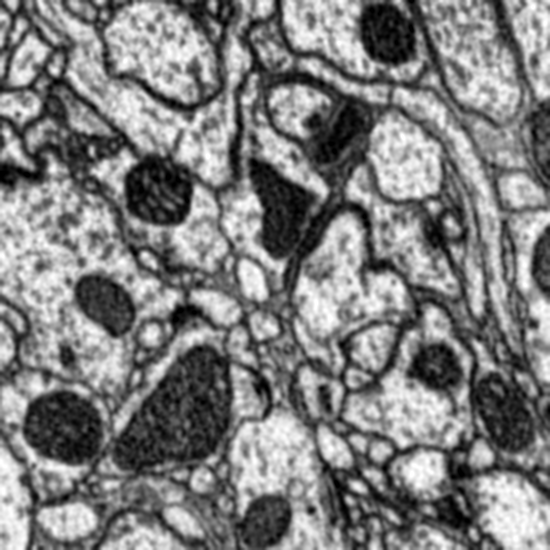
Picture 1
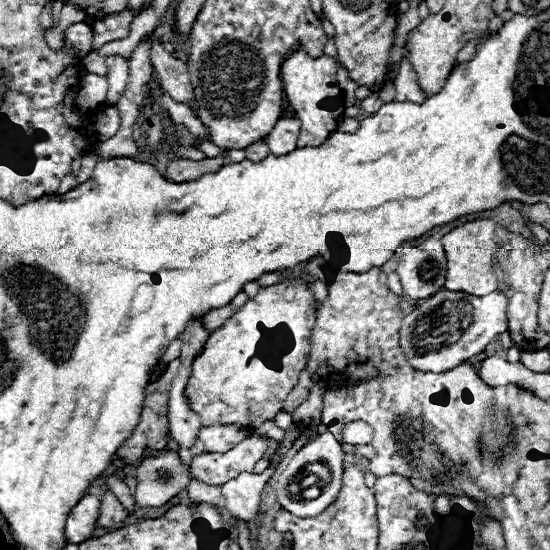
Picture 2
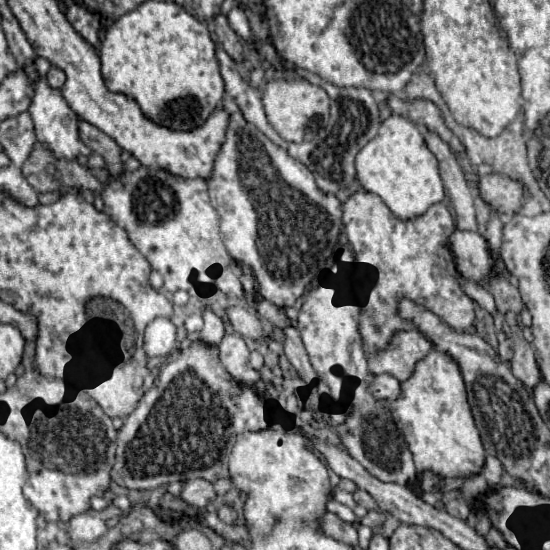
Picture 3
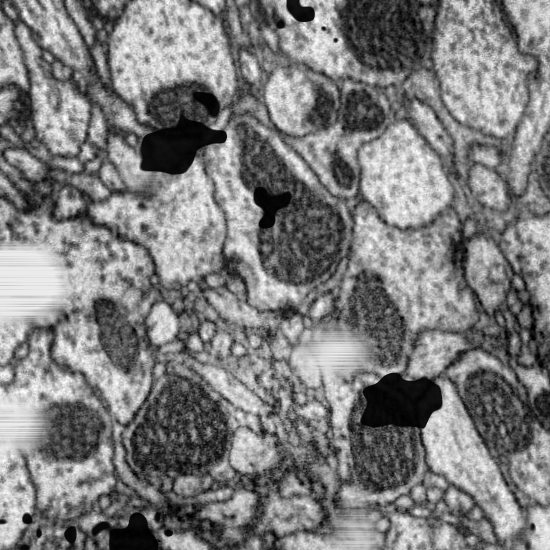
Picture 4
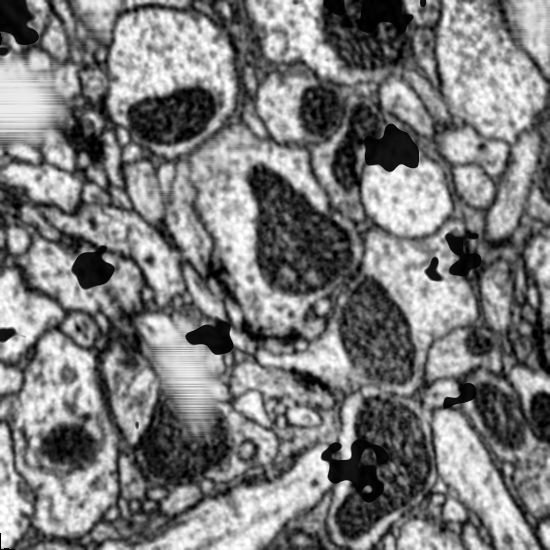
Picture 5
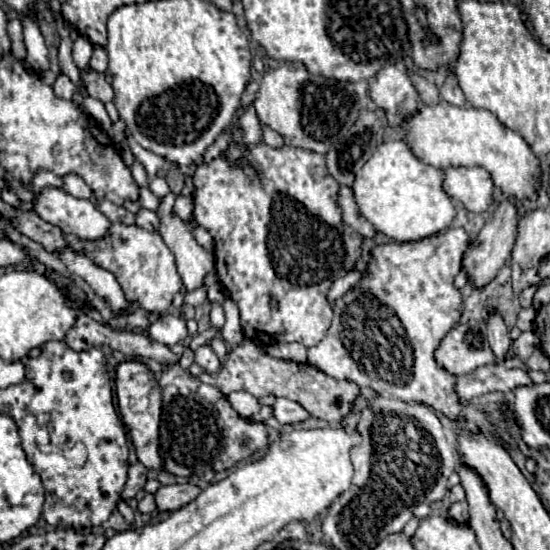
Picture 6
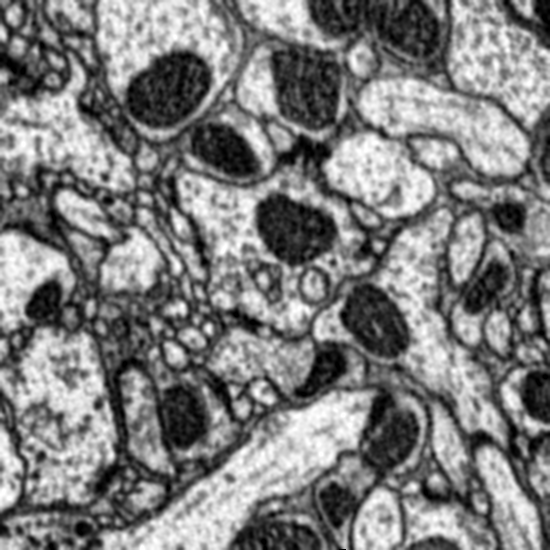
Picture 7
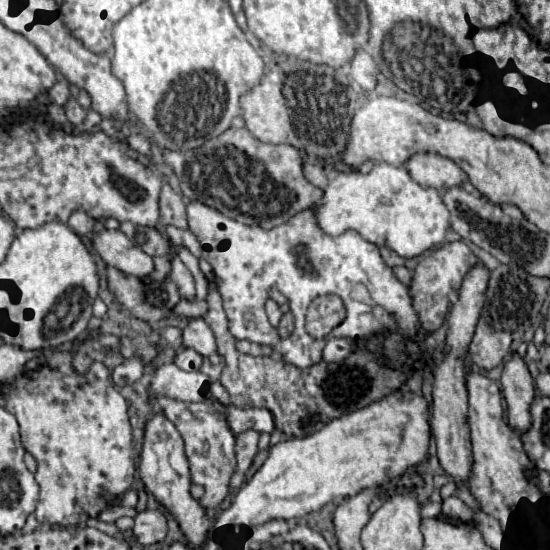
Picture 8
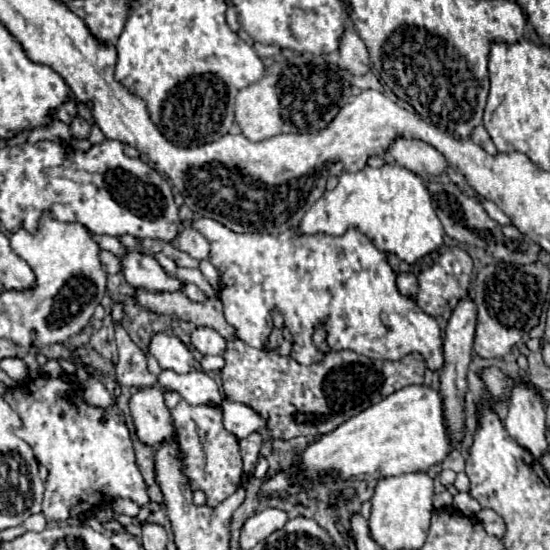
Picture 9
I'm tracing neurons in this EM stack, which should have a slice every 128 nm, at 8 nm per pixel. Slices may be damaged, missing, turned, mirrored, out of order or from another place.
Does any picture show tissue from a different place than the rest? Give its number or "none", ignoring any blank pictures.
2

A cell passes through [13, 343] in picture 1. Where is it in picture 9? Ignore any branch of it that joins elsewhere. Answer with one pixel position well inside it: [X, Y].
[69, 275]

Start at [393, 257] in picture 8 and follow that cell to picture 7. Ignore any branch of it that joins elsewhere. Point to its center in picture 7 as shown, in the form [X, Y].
[367, 218]

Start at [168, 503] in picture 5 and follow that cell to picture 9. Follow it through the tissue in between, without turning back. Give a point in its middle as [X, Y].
[154, 537]

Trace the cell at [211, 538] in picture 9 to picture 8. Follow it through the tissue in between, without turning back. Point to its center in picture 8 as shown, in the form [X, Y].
[192, 518]

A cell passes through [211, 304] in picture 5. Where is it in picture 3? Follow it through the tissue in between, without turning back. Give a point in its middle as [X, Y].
[246, 322]

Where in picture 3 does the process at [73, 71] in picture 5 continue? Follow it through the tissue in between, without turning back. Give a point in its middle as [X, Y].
[55, 77]

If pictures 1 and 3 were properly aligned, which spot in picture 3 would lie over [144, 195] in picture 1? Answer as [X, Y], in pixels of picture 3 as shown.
[143, 203]

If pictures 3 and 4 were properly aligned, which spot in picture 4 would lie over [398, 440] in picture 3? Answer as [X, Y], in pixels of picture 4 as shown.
[396, 435]

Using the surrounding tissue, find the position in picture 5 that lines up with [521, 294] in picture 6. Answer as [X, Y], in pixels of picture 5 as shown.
[528, 290]

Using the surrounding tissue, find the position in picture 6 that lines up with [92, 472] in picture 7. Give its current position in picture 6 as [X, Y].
[107, 487]

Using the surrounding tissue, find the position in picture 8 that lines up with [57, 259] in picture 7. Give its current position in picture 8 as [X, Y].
[70, 280]

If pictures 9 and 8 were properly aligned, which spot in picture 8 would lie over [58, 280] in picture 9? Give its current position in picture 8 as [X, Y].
[61, 276]

